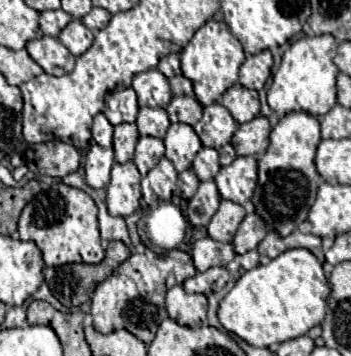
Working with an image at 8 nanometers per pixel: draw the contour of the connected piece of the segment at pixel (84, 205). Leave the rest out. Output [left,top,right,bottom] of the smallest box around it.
[18,182,104,266]

